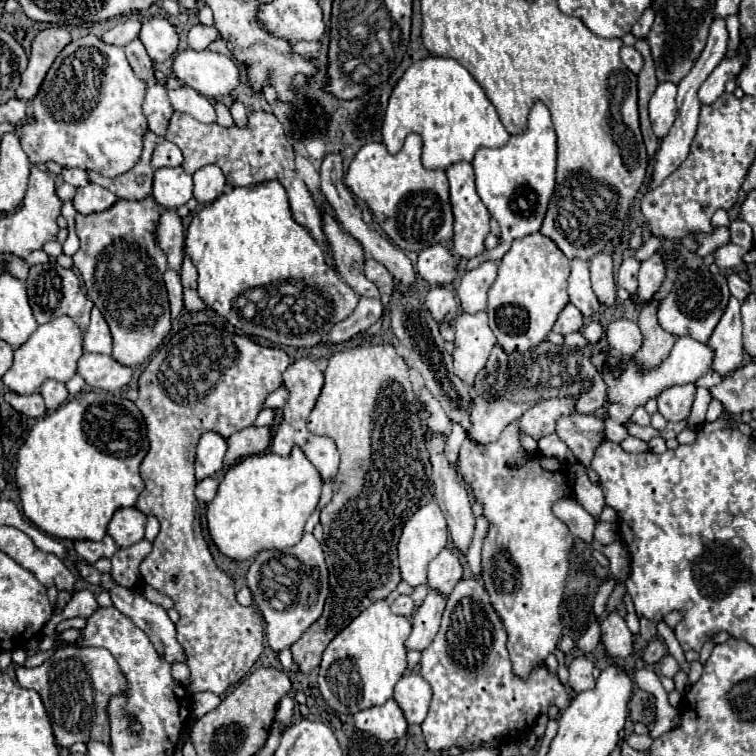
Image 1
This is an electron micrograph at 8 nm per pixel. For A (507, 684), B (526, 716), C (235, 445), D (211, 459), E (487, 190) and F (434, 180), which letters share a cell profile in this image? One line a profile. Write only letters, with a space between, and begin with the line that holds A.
A B
C
D
E
F

